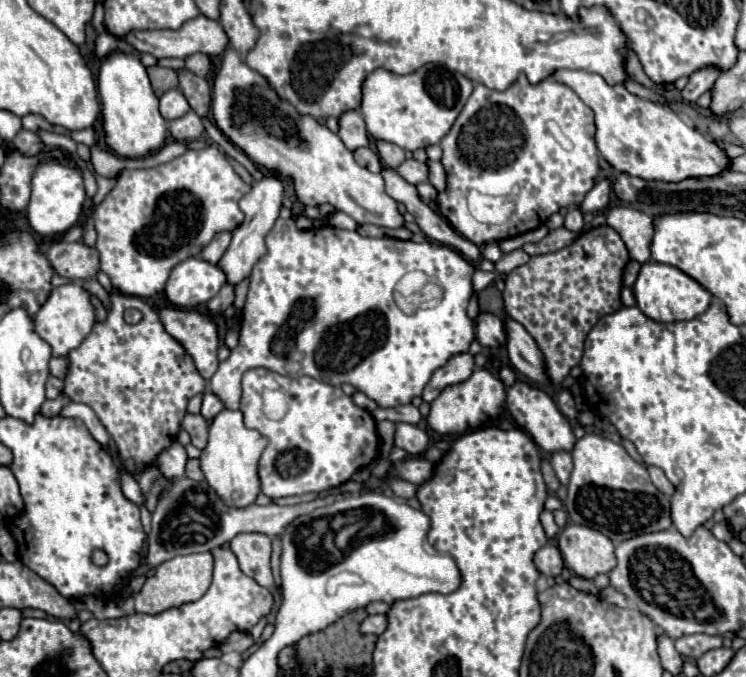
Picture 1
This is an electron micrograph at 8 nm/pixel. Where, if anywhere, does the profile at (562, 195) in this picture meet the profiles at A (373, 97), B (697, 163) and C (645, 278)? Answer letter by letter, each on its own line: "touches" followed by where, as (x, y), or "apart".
A: touches (458, 114)
B: touches (589, 108)
C: apart

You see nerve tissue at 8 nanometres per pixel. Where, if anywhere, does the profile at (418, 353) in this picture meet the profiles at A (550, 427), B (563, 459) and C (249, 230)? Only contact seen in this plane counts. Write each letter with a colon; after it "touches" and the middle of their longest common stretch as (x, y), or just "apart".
A: apart
B: apart
C: touches (265, 247)

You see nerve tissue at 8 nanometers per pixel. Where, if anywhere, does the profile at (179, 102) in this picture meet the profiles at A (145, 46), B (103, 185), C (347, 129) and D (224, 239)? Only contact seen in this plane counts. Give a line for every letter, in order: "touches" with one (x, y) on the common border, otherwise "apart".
A: apart
B: apart
C: apart
D: apart

